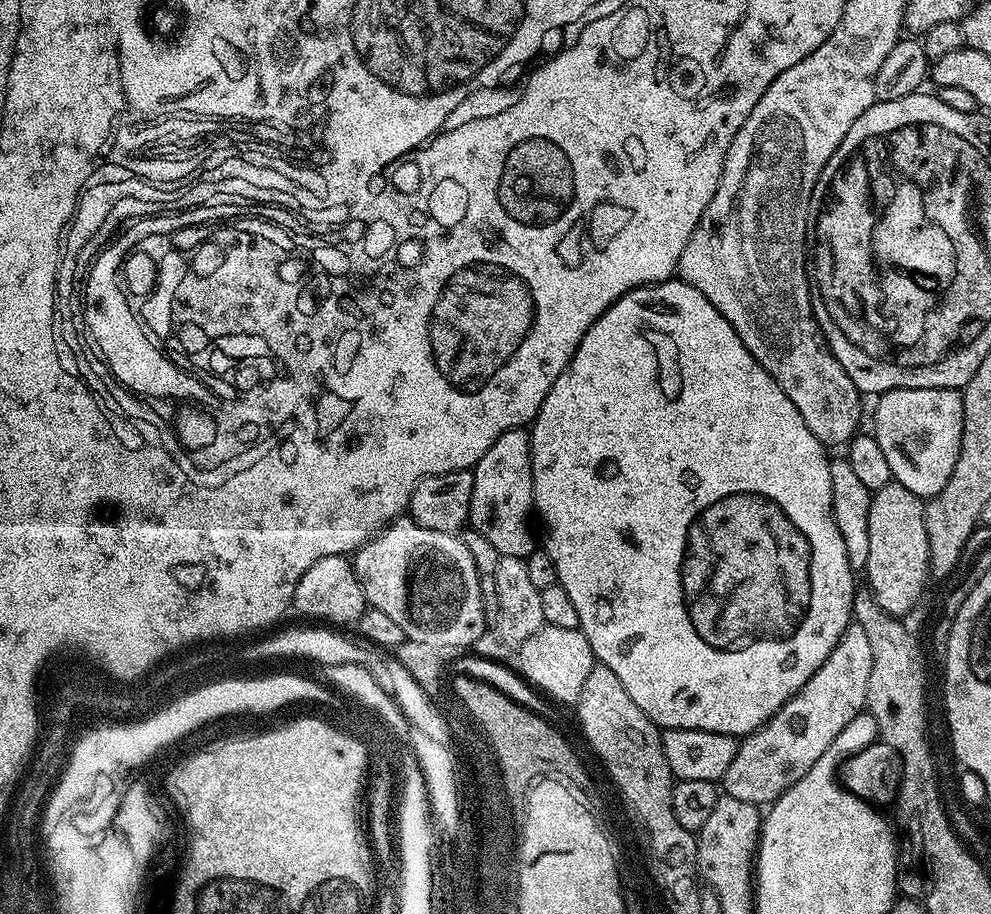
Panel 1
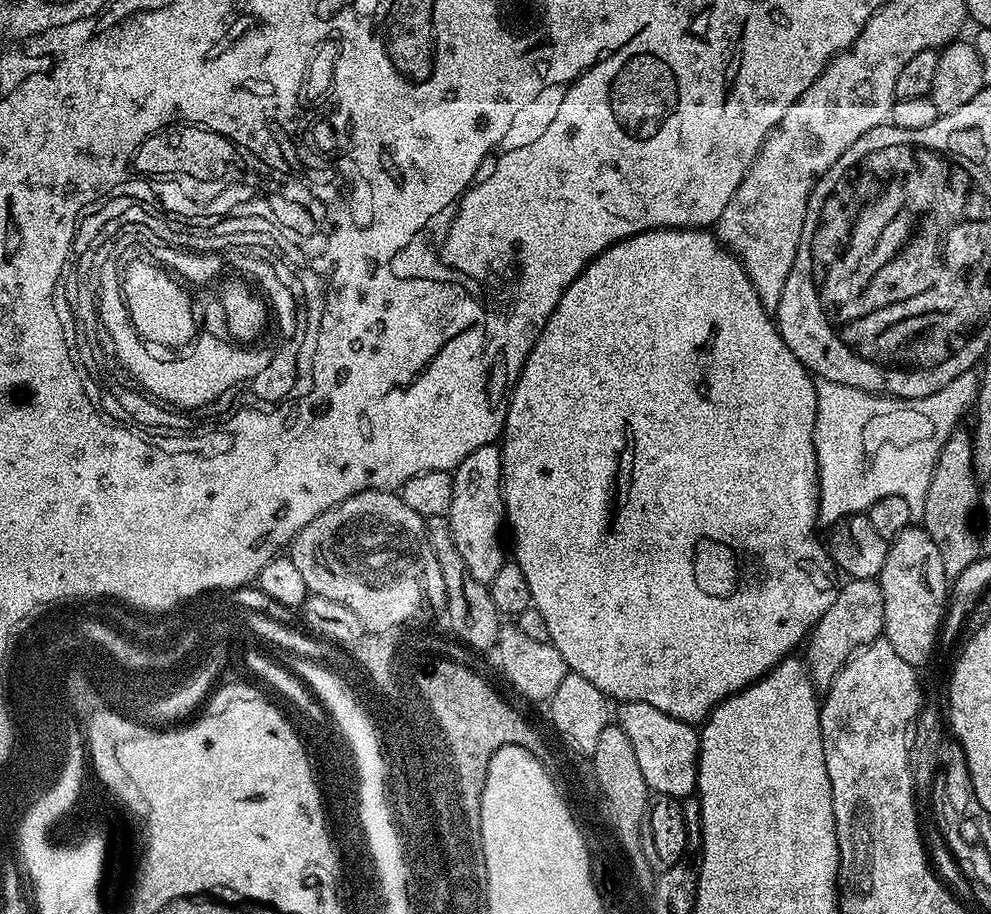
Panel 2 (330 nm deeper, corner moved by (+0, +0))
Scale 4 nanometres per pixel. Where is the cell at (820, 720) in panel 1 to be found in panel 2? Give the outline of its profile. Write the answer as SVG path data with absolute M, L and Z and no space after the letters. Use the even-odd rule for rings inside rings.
M879 579L853 580L839 585L830 610L822 614L806 640L806 667L817 689L832 687L832 679L842 670L845 663L861 648L884 635L884 603ZM848 583L848 584L844 584Z

